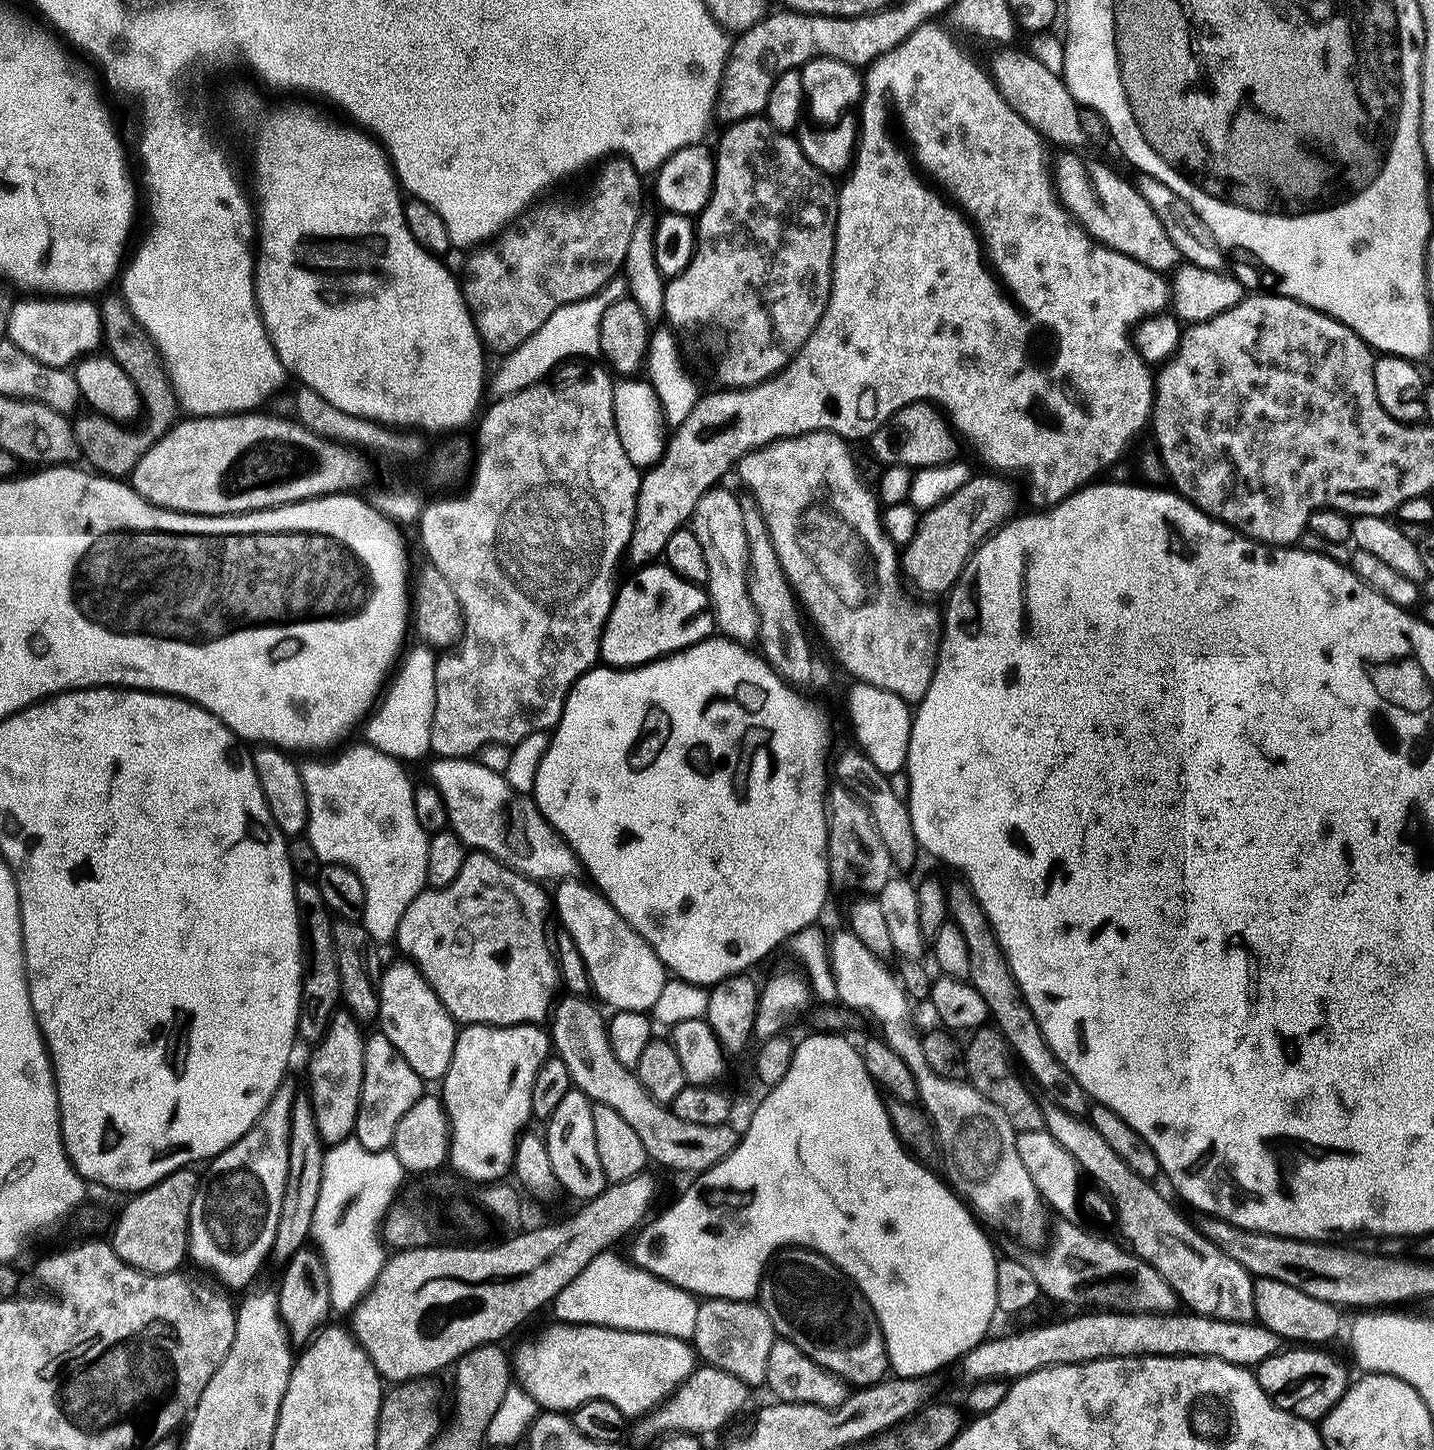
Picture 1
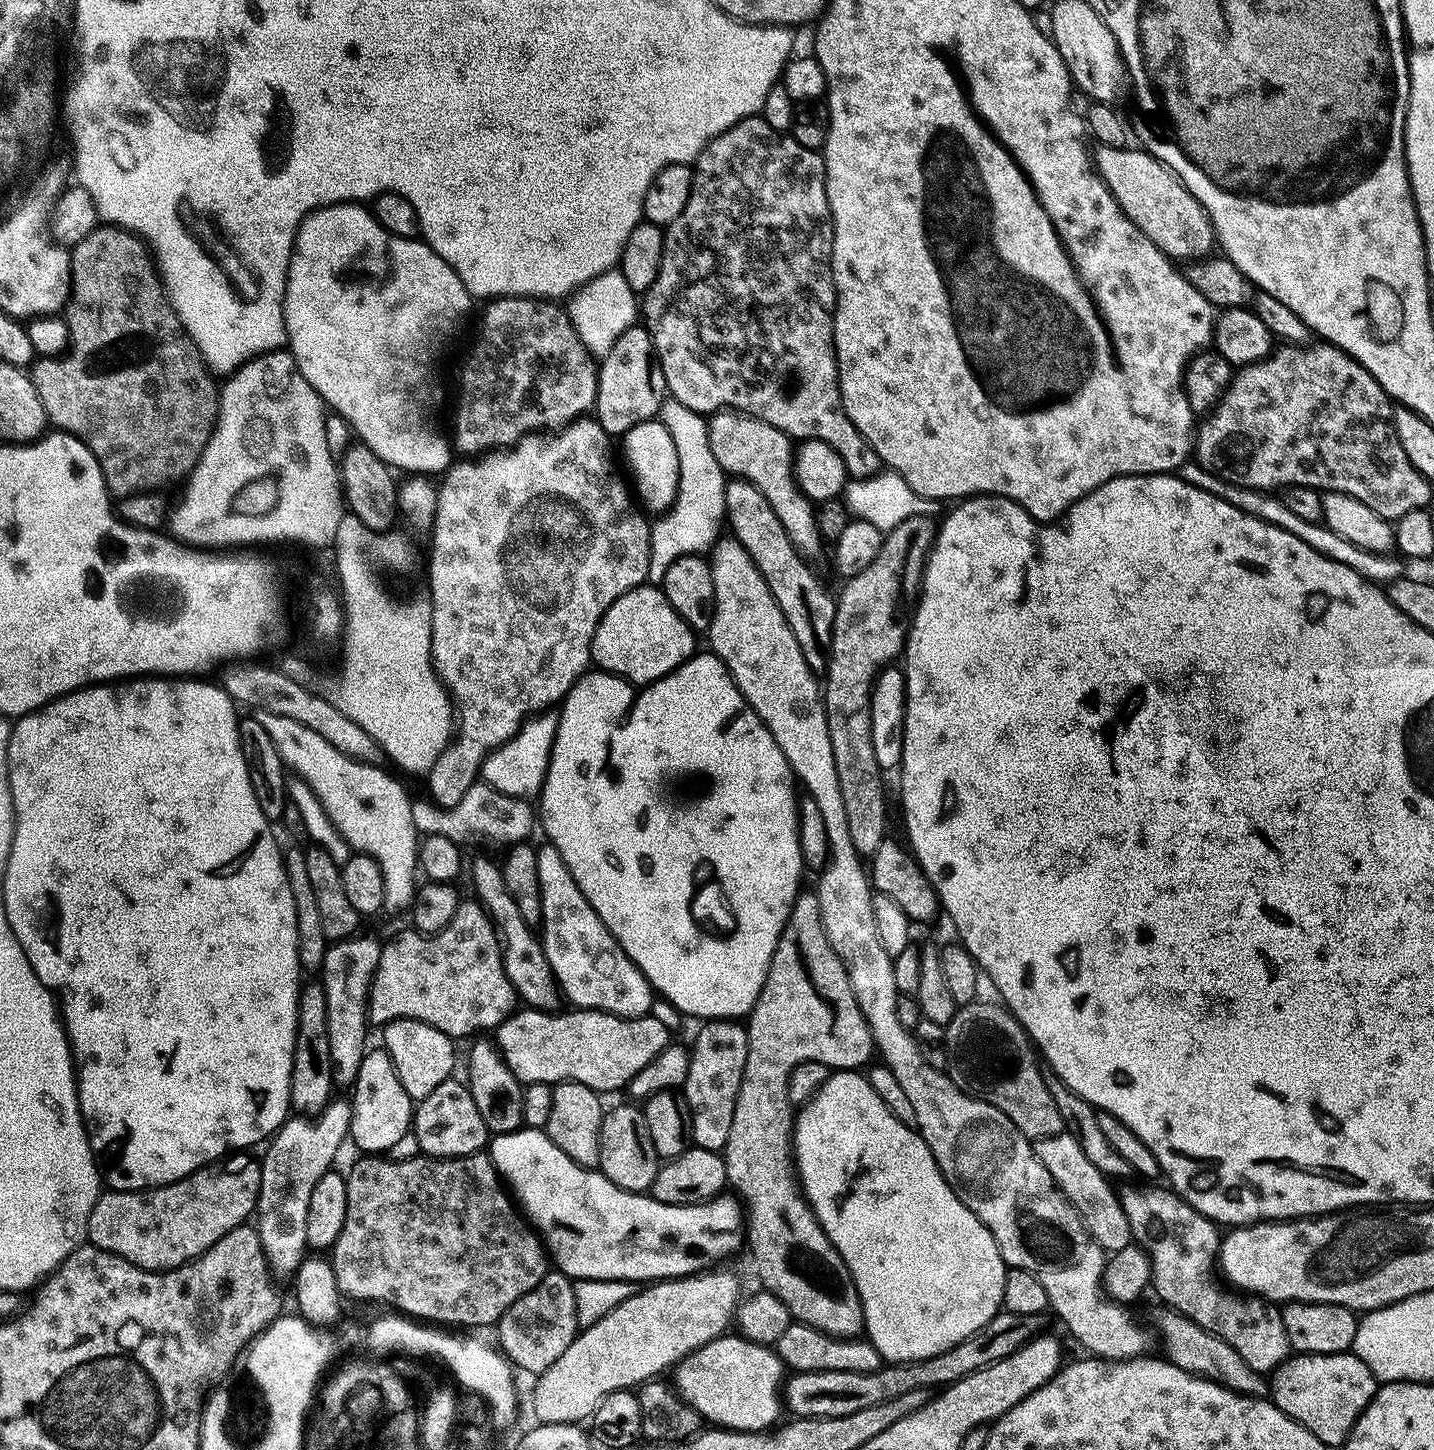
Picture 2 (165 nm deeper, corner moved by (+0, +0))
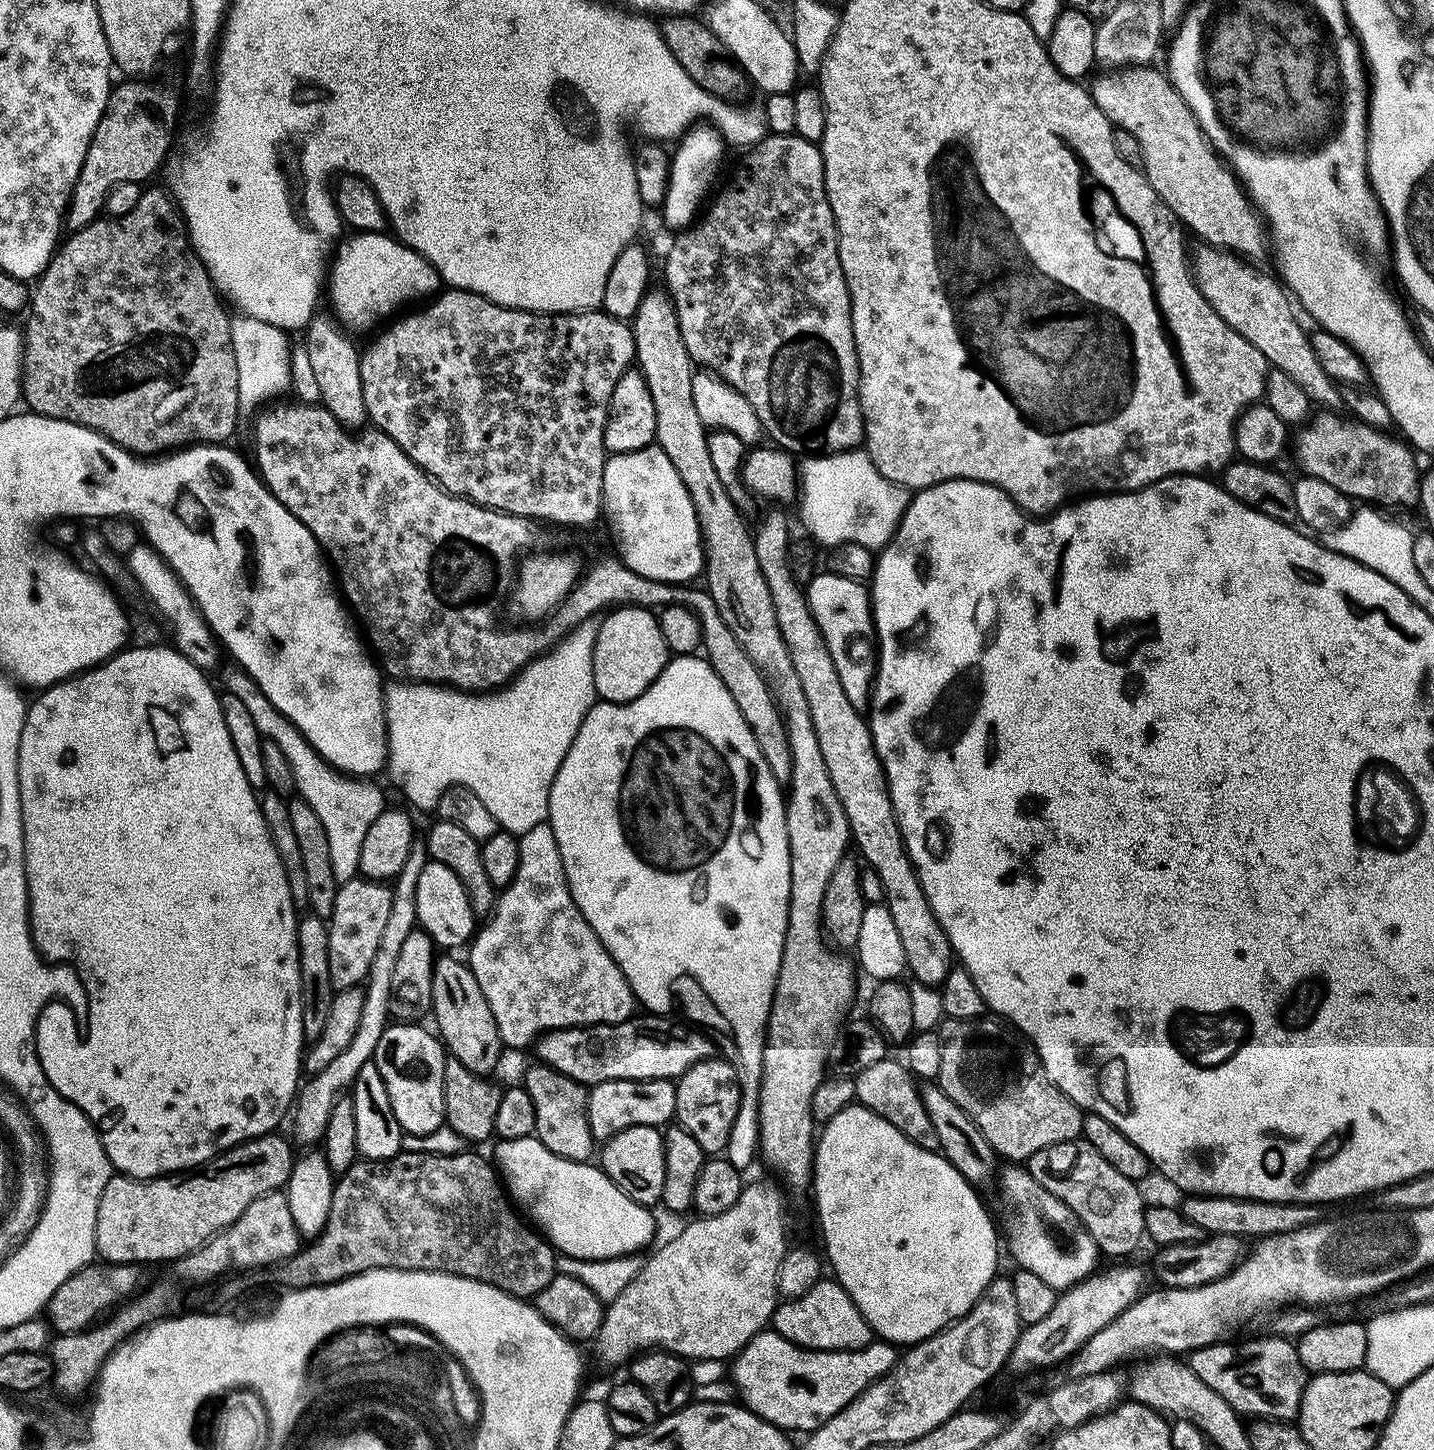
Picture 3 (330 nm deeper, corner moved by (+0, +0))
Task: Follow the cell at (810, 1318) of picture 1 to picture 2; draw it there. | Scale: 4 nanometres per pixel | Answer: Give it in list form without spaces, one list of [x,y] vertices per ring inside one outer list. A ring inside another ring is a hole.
[[[805,891],[796,899],[796,905],[792,907],[792,913],[788,919],[788,925],[784,927],[782,938],[776,947],[776,953],[772,959],[772,965],[768,971],[768,977],[764,983],[762,994],[756,1003],[756,1009],[752,1012],[750,1019],[747,1021],[748,1041],[750,1042],[750,1058],[746,1058],[746,1078],[742,1078],[742,1090],[738,1094],[738,1110],[734,1110],[734,1126],[730,1130],[730,1142],[726,1142],[723,1150],[726,1170],[728,1171],[728,1183],[738,1193],[743,1207],[746,1209],[746,1244],[750,1249],[752,1247],[752,1256],[756,1259],[756,1272],[760,1275],[763,1291],[772,1292],[790,1310],[793,1321],[798,1324],[805,1324],[819,1332],[825,1332],[837,1340],[855,1341],[857,1338],[865,1335],[864,1327],[864,1307],[862,1298],[858,1294],[855,1282],[852,1281],[850,1270],[838,1254],[834,1242],[826,1234],[826,1230],[818,1222],[816,1211],[813,1210],[808,1202],[807,1196],[804,1195],[803,1187],[800,1183],[800,1177],[796,1170],[796,1161],[794,1159],[794,1106],[790,1102],[790,1078],[794,1070],[798,1070],[800,1064],[806,1062],[822,1062],[829,1070],[860,1070],[863,1064],[871,1065],[873,1063],[872,1055],[877,1055],[876,1039],[862,1014],[858,1004],[858,998],[854,994],[854,986],[850,984],[850,974],[838,958],[834,946],[830,946],[830,938],[826,934],[826,926],[822,922],[822,906],[820,905],[819,895],[815,891]]]

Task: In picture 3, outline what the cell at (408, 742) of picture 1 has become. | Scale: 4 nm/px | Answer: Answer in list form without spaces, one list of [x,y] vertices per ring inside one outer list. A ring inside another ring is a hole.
[[[592,616],[586,622],[582,622],[573,629],[551,652],[540,657],[539,660],[533,660],[515,681],[507,688],[497,691],[495,694],[473,694],[470,692],[457,692],[454,688],[441,686],[438,684],[413,684],[411,682],[396,682],[387,689],[386,703],[388,705],[388,766],[387,775],[392,775],[391,783],[399,788],[401,797],[405,801],[409,800],[413,804],[413,809],[421,808],[424,812],[435,813],[440,807],[443,795],[452,787],[468,787],[482,800],[486,810],[493,815],[499,827],[503,831],[521,837],[534,826],[545,823],[549,819],[550,794],[554,782],[558,778],[558,770],[568,754],[570,746],[574,746],[574,738],[578,738],[578,730],[582,730],[582,722],[592,713],[593,708],[598,703],[598,697],[595,688],[595,644],[600,625],[602,623],[600,616]]]

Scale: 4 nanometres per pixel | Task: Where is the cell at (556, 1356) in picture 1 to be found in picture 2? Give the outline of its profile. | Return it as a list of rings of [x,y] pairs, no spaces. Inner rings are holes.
[[[725,1334],[692,1356],[687,1356],[675,1369],[674,1375],[674,1387],[682,1399],[694,1406],[694,1410],[698,1410],[698,1414],[717,1429],[764,1434],[781,1423],[780,1410],[782,1412],[782,1389],[786,1383],[786,1369],[780,1361],[780,1355],[767,1344],[756,1344],[753,1340],[745,1340],[739,1334]]]

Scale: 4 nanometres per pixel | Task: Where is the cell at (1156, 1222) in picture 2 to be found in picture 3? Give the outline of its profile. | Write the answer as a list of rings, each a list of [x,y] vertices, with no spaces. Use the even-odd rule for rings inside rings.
[[[1275,1334],[1260,1336],[1245,1344],[1232,1343],[1211,1344],[1209,1348],[1200,1348],[1191,1353],[1190,1367],[1194,1374],[1198,1374],[1198,1378],[1202,1378],[1202,1382],[1214,1390],[1214,1394],[1226,1398],[1226,1402],[1241,1418],[1251,1418],[1256,1422],[1299,1421],[1310,1374],[1306,1366],[1302,1366],[1296,1344],[1291,1339]]]

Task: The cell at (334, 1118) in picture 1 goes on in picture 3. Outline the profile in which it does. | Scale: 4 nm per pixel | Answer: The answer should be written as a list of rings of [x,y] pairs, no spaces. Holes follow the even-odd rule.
[[[363,878],[340,885],[338,902],[334,902],[334,914],[328,924],[330,978],[337,992],[345,992],[347,988],[359,988],[367,981],[370,970],[374,966],[374,958],[378,954],[378,946],[382,946],[382,934],[386,934],[386,926],[390,923],[390,910],[394,906],[392,893],[393,889],[387,883]]]

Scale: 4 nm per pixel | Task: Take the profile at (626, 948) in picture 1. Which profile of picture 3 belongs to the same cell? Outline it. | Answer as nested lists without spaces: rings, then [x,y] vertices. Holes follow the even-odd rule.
[[[551,823],[534,826],[534,830],[521,836],[520,849],[522,862],[514,882],[499,893],[495,909],[485,923],[489,924],[477,931],[470,945],[472,973],[478,978],[478,986],[482,986],[482,994],[486,994],[486,1002],[490,1002],[490,1010],[494,1010],[505,1049],[531,1049],[545,1032],[553,1030],[597,1028],[599,1024],[625,1024],[633,1019],[632,1011],[638,1008],[636,995],[618,962],[602,946],[598,934],[594,934],[590,922],[578,910],[578,902],[574,902]]]

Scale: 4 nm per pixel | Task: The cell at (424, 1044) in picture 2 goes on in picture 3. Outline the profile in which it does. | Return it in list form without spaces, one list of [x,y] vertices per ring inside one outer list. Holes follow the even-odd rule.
[[[393,1023],[382,1034],[382,1042],[378,1042],[375,1063],[382,1074],[382,1082],[386,1082],[386,1090],[390,1090],[390,1103],[394,1106],[394,1118],[398,1118],[400,1131],[410,1136],[429,1136],[445,1127],[446,1121],[446,1066],[449,1057],[446,1049],[435,1035],[427,1032],[427,1027],[415,1024]]]

